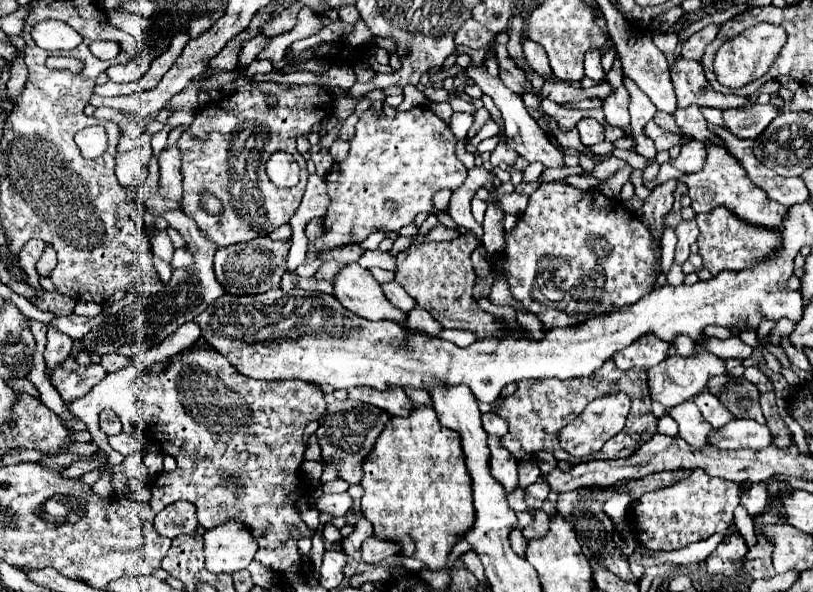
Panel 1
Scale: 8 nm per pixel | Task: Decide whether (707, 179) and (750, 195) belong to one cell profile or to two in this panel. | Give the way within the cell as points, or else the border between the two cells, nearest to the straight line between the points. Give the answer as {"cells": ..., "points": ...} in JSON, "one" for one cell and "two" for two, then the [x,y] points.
{"cells":"one","points":[[734,202]]}

